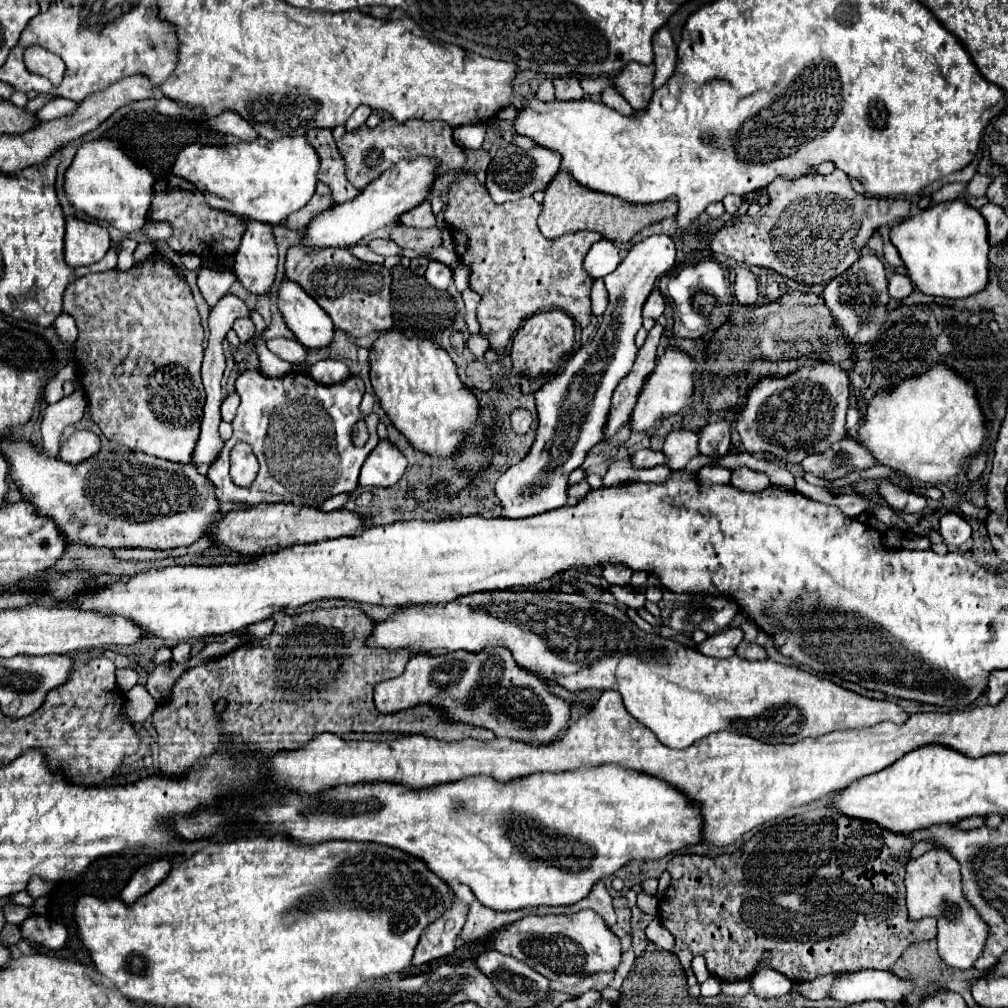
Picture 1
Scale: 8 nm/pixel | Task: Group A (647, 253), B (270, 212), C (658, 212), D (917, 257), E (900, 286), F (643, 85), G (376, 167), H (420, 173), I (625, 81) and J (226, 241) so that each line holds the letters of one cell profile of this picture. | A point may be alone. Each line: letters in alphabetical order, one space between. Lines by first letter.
A
B
C
D
E
F I
G
H
J

